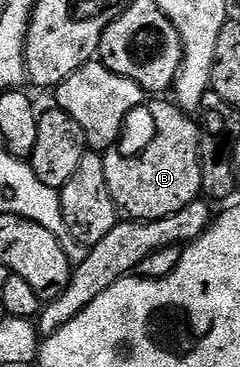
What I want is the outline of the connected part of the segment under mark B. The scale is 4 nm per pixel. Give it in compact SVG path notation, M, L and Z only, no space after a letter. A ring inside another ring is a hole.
M170 101L155 106L155 135L136 158L126 158L119 148L103 154L105 180L120 215L136 222L152 222L173 212L181 212L203 194L201 180L201 152L199 140L201 126L190 113L179 109Z

